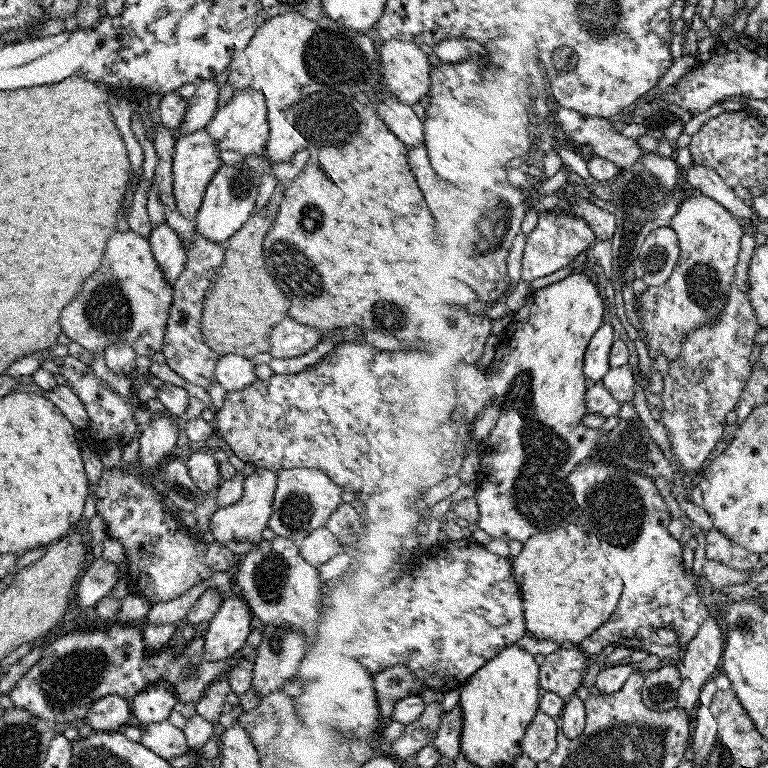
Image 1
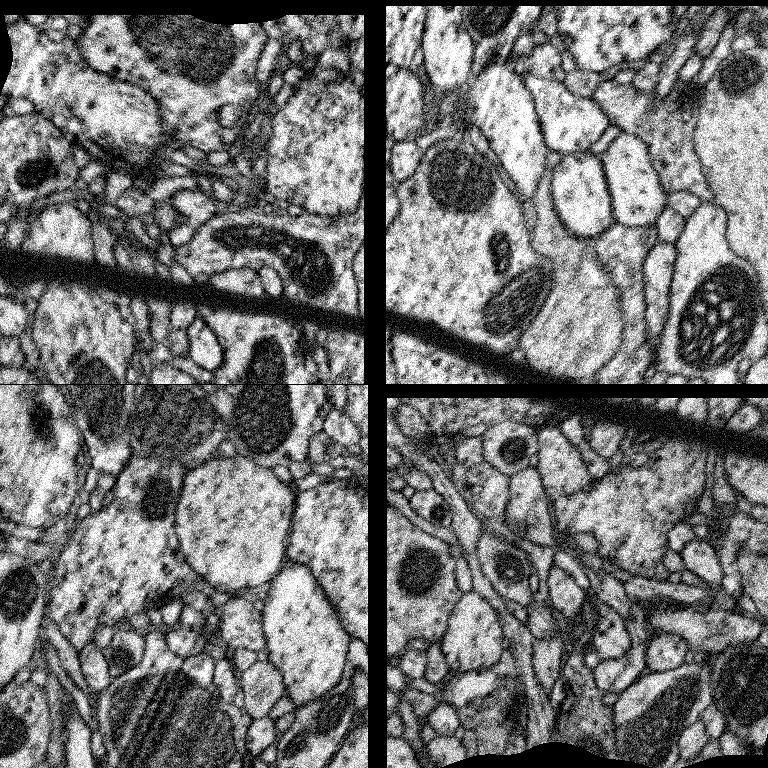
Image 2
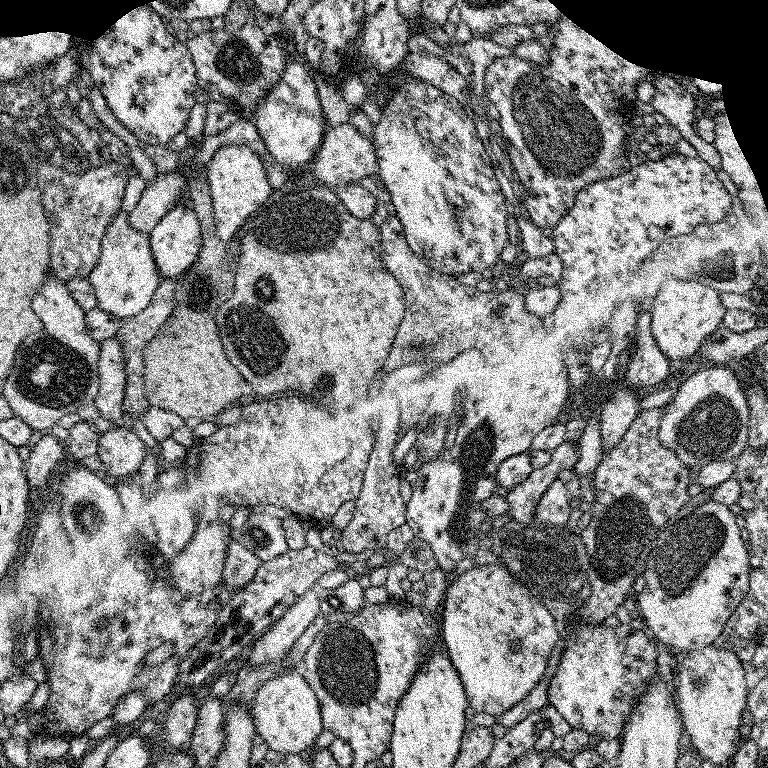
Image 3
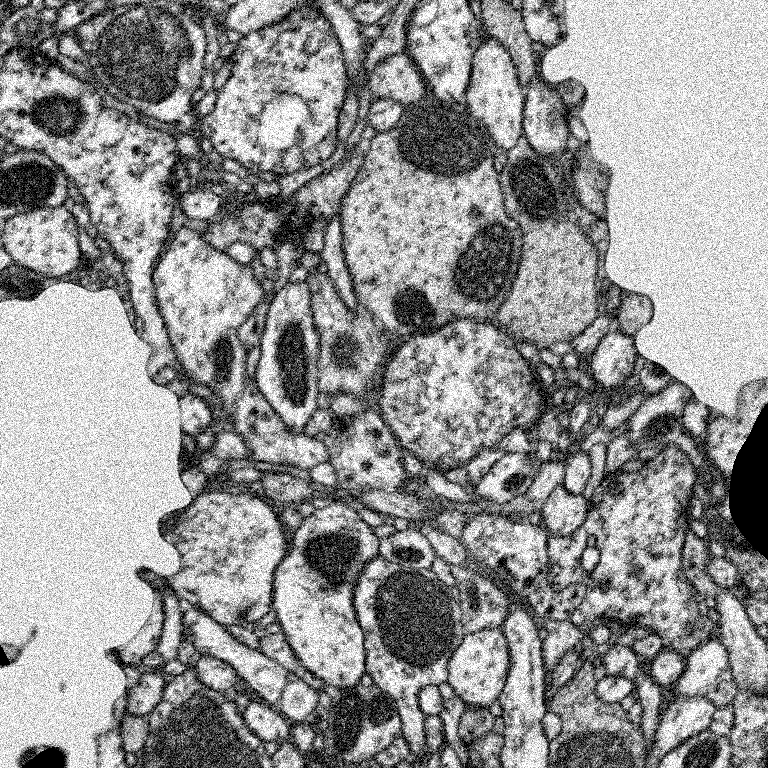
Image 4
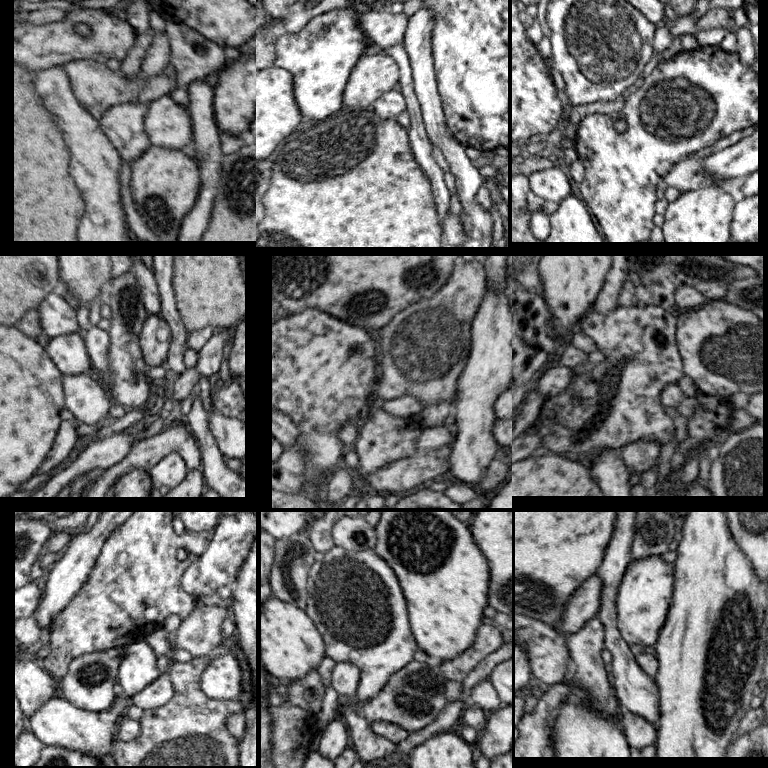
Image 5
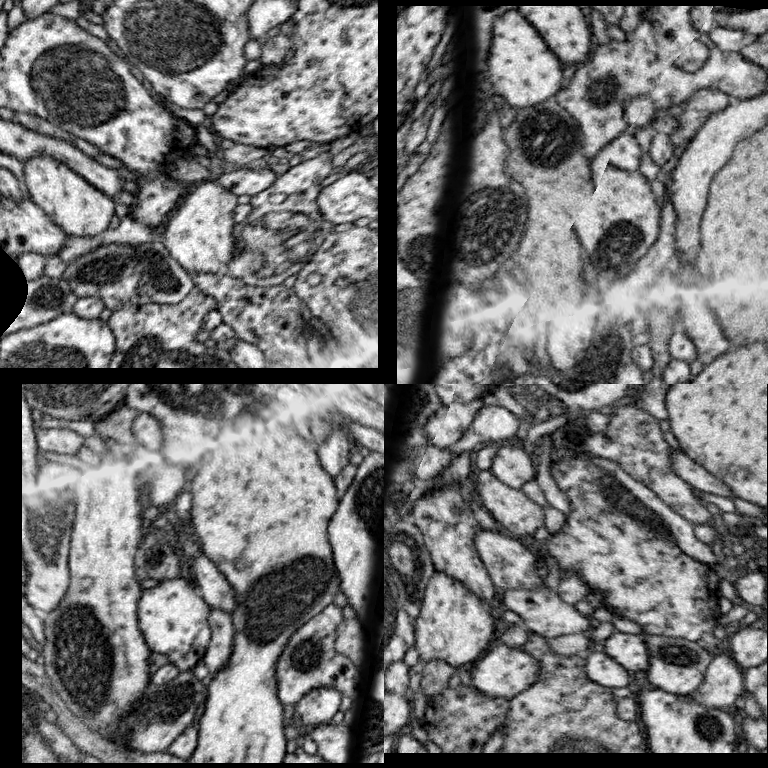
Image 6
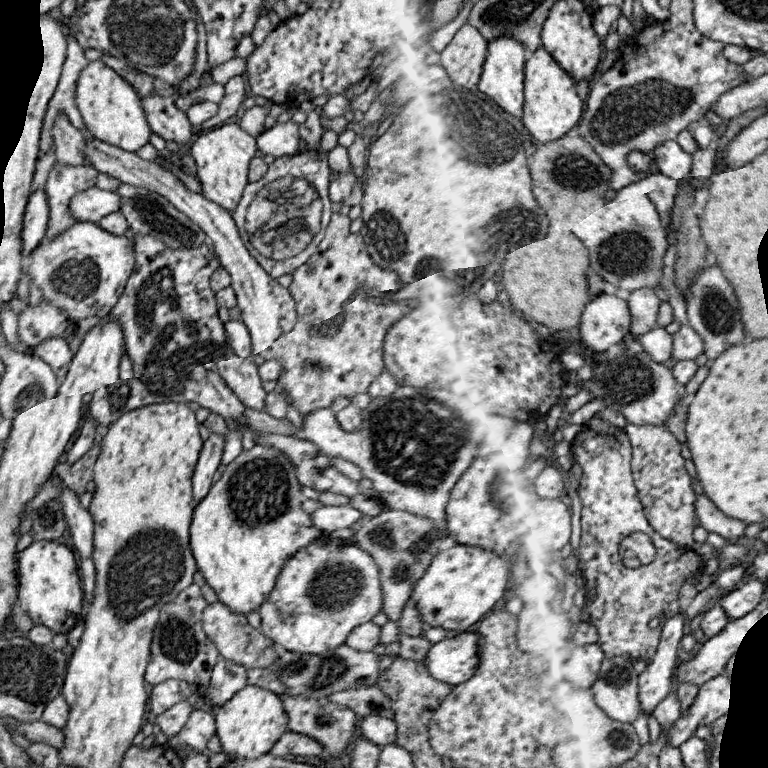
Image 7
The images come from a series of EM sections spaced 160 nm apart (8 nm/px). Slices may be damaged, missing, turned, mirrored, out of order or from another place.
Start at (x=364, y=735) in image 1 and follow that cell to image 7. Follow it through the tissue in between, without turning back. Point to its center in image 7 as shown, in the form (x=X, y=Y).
(x=467, y=582)

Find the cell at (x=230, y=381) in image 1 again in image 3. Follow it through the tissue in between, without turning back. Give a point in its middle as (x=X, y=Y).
(x=160, y=422)

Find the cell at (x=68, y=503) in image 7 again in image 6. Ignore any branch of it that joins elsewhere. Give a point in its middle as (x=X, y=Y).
(x=212, y=586)

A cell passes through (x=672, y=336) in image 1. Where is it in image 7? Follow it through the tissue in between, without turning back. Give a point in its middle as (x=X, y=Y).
(x=111, y=112)

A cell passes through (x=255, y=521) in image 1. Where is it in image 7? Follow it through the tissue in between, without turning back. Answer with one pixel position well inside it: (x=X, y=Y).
(x=549, y=527)

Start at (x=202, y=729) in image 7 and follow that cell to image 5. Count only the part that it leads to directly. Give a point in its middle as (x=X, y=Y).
(x=504, y=725)

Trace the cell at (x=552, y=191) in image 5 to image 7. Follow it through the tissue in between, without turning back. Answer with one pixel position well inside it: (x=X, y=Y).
(x=283, y=140)

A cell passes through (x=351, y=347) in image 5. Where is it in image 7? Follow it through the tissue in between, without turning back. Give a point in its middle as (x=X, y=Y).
(x=421, y=348)

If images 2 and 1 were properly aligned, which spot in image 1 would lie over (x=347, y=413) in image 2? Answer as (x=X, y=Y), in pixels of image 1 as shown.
(x=448, y=475)

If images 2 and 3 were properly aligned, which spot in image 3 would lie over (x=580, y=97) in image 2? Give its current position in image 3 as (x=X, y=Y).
(x=169, y=173)

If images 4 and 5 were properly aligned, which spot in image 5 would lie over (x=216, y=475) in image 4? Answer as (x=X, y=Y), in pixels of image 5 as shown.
(x=530, y=448)

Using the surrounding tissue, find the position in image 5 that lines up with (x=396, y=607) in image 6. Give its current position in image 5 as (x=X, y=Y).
(x=321, y=607)

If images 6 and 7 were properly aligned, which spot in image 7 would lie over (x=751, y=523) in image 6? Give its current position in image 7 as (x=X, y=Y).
(x=724, y=552)

